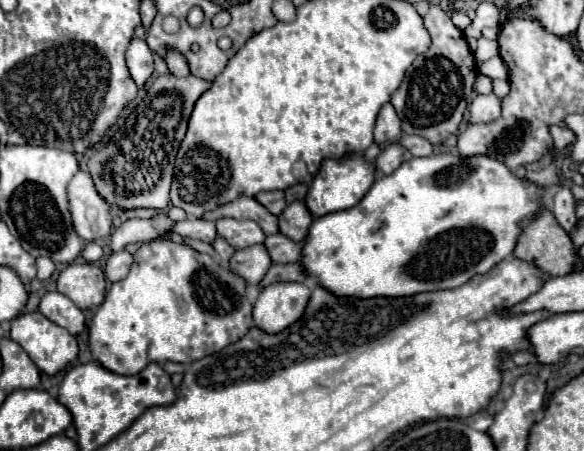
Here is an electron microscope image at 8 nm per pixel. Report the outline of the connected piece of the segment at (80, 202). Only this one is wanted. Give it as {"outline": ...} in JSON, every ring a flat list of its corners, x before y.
{"outline":[[79,171,69,183,69,203,77,235,85,241,111,235,111,205,99,195,93,177,87,171]]}

